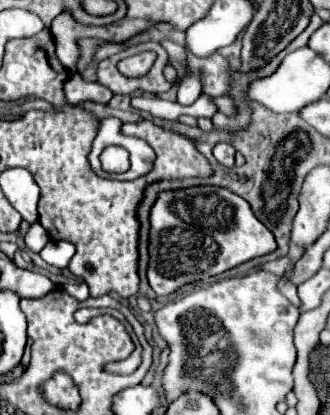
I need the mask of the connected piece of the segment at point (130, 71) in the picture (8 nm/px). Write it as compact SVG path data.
M153 51L142 52L141 55L127 57L117 64L121 74L129 78L137 78L146 75L153 64L157 55Z

